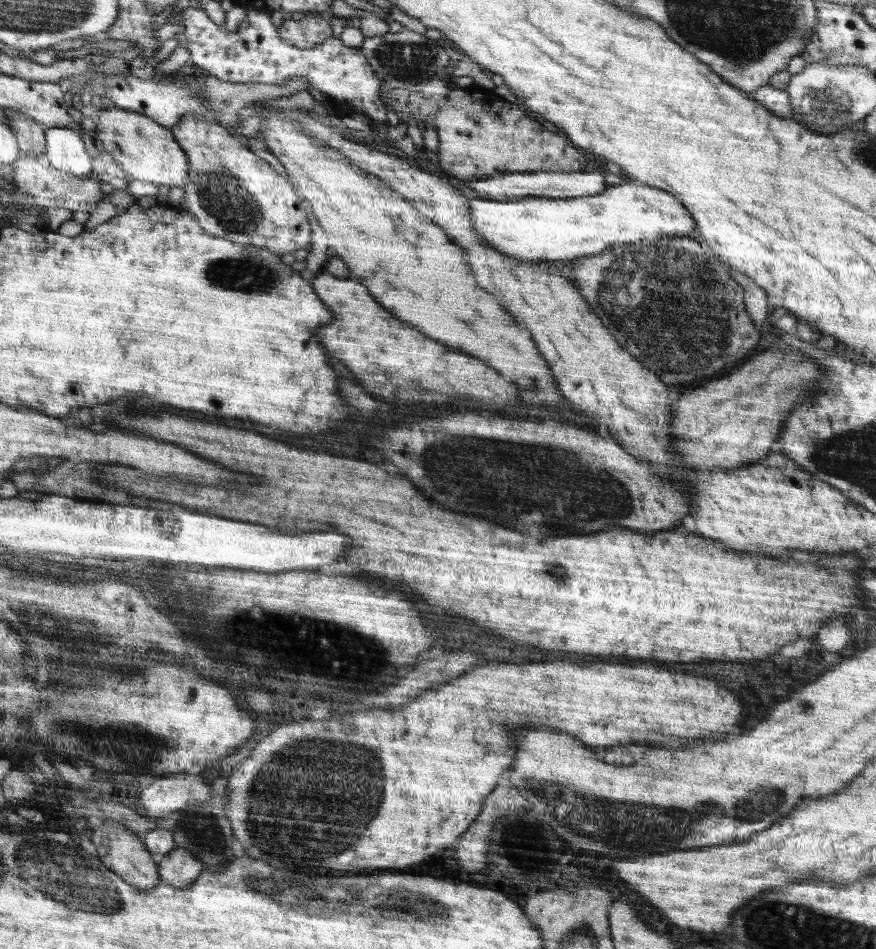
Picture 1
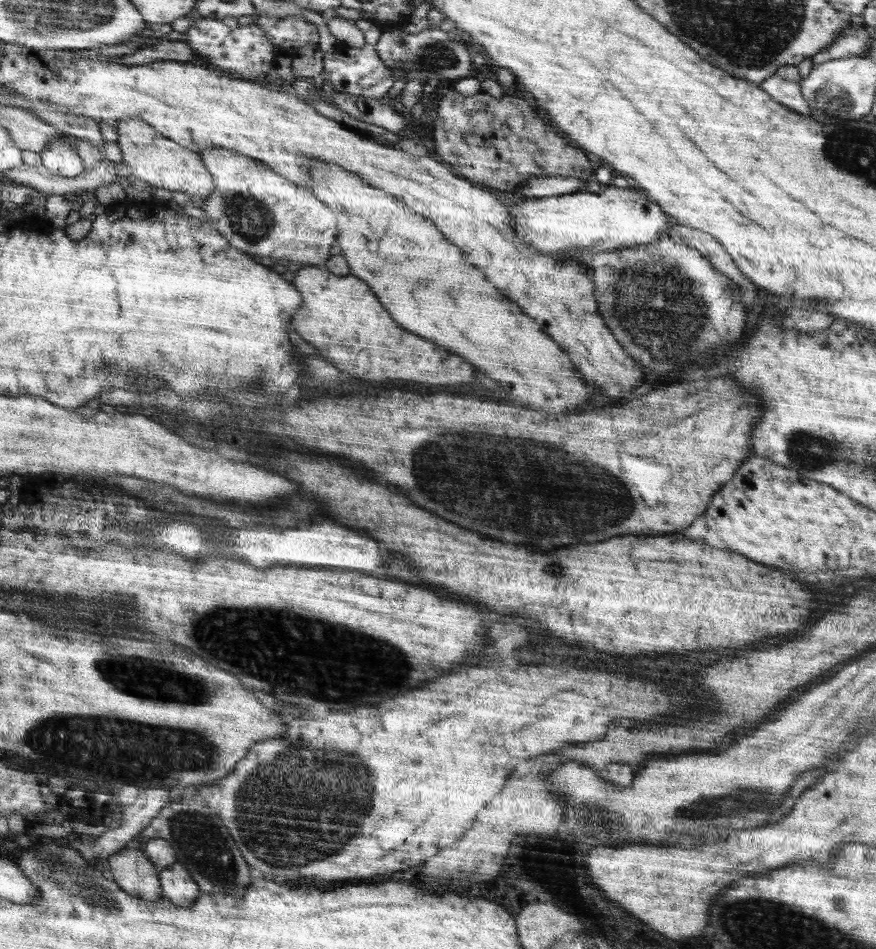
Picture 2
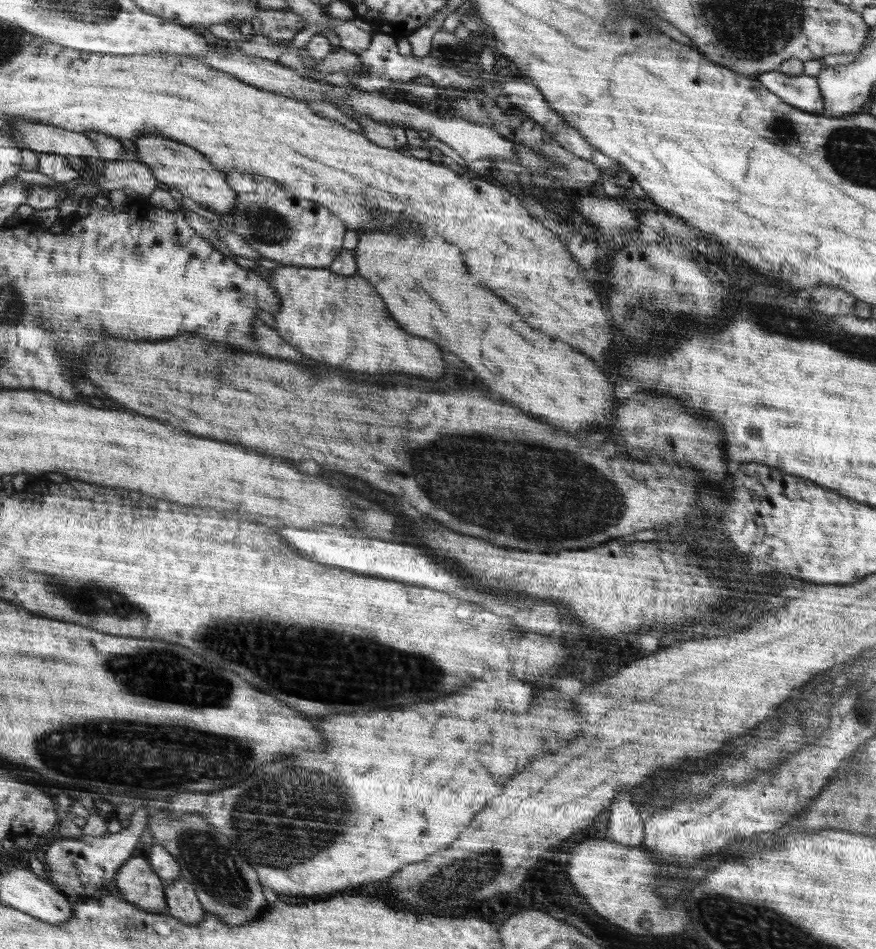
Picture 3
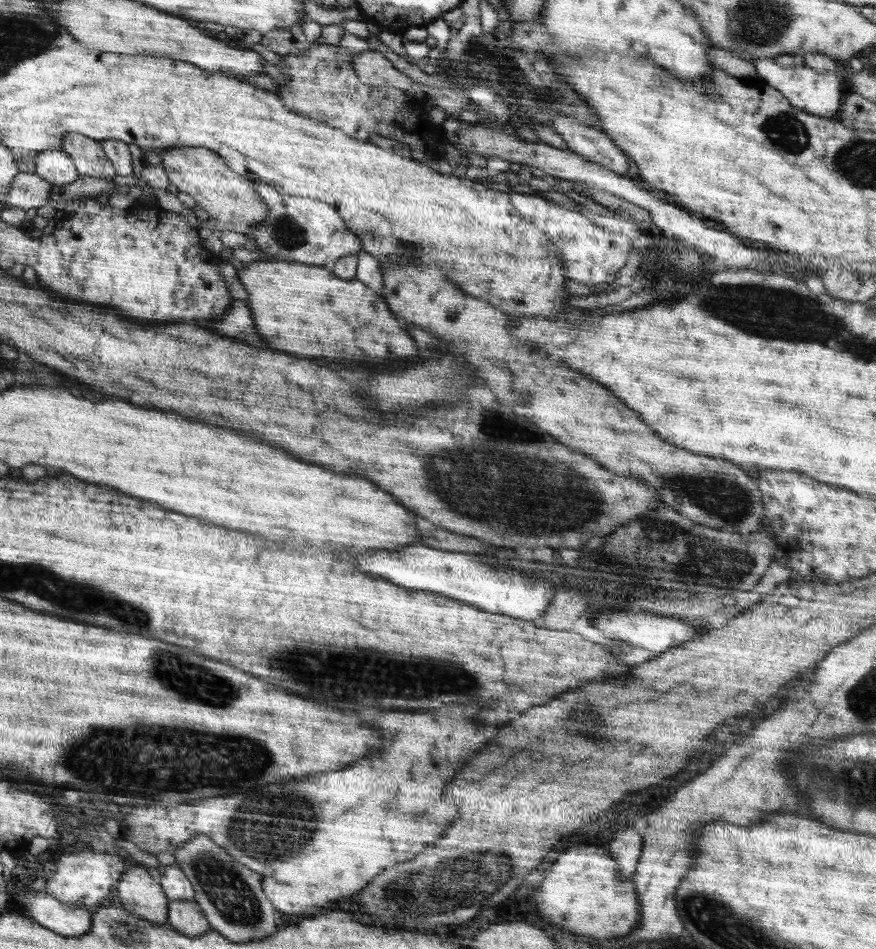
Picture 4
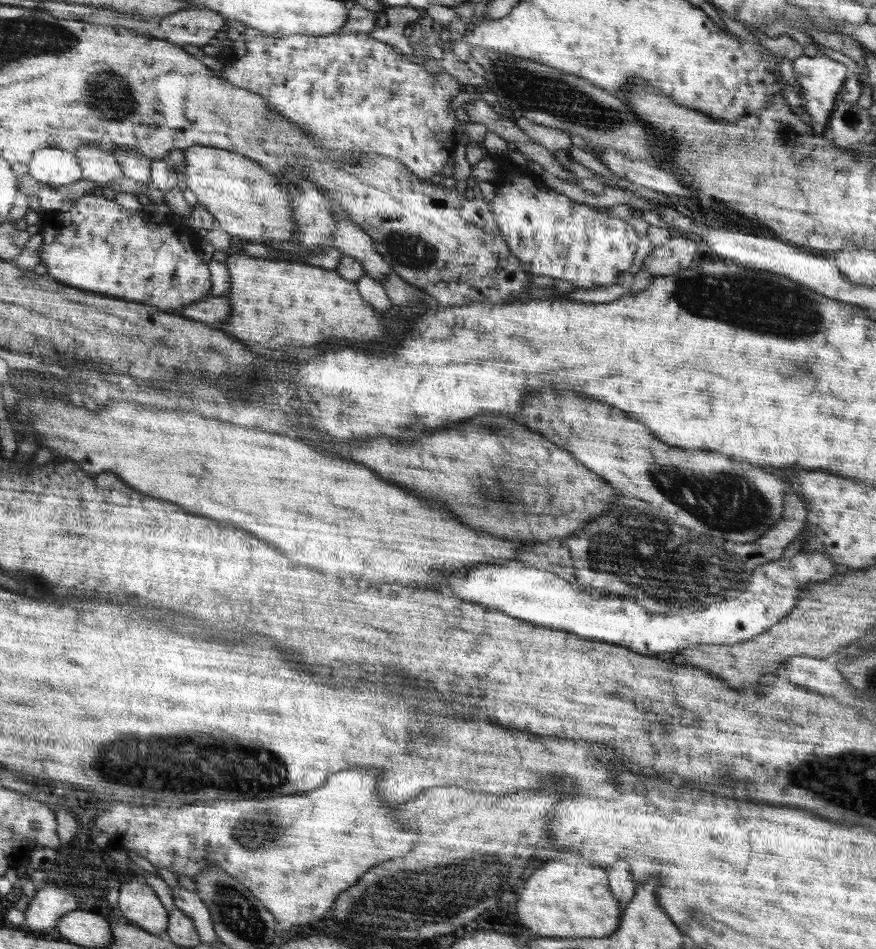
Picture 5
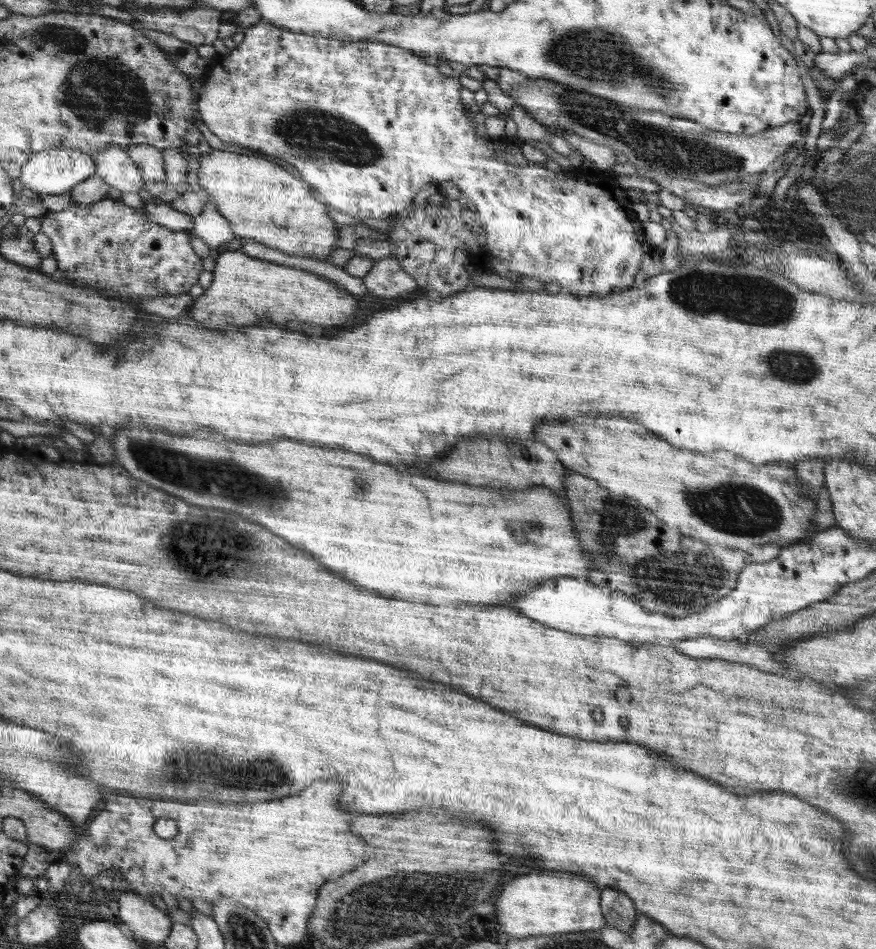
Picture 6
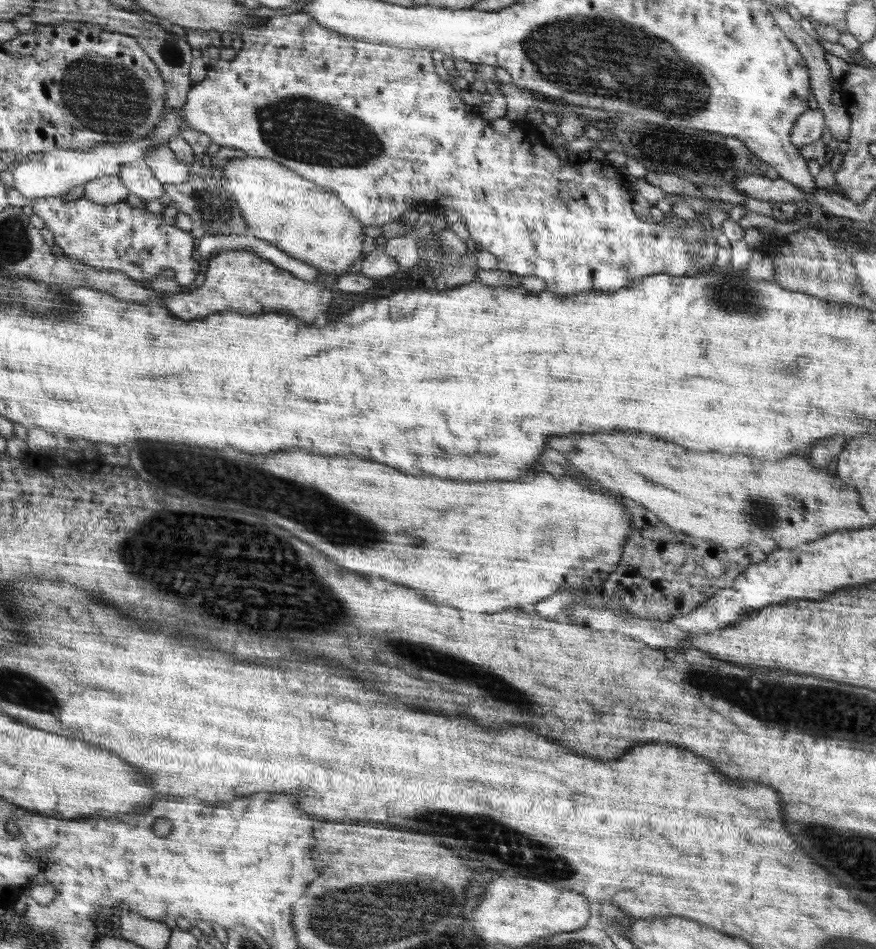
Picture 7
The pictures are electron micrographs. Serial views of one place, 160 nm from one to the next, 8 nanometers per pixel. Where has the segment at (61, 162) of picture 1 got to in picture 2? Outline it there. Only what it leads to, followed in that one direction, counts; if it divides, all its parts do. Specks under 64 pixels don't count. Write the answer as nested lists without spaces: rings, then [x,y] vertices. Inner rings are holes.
[[[54,139],[40,156],[41,164],[58,176],[72,178],[84,172],[82,157],[66,139]]]

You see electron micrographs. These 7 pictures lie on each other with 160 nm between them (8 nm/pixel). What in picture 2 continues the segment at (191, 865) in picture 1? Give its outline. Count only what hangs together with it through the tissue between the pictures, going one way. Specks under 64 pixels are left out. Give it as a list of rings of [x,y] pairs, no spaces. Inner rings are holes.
[[[172,863],[161,872],[162,890],[176,906],[190,906],[202,893],[182,863]]]

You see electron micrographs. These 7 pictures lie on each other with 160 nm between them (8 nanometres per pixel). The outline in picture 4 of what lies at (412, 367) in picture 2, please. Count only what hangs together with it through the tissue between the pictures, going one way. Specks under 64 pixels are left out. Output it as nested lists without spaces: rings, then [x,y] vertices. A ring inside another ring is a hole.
[[[266,260],[258,261],[253,263],[248,263],[243,271],[238,272],[239,280],[244,285],[246,292],[248,293],[248,308],[252,310],[252,318],[256,322],[256,328],[260,330],[260,336],[265,342],[265,346],[274,349],[279,352],[294,352],[296,356],[302,356],[302,358],[308,358],[308,356],[328,356],[328,358],[334,358],[336,354],[338,356],[344,356],[342,360],[344,362],[362,362],[362,364],[384,364],[384,362],[396,362],[396,360],[416,360],[418,358],[418,348],[416,348],[416,342],[410,338],[410,334],[406,332],[404,324],[400,324],[396,320],[394,324],[394,316],[392,312],[388,310],[388,306],[384,304],[384,298],[378,296],[378,293],[372,290],[365,283],[360,282],[356,278],[344,280],[343,278],[338,278],[335,275],[331,267],[318,266],[318,265],[307,265],[302,262],[288,262],[288,261],[278,261],[278,260]]]

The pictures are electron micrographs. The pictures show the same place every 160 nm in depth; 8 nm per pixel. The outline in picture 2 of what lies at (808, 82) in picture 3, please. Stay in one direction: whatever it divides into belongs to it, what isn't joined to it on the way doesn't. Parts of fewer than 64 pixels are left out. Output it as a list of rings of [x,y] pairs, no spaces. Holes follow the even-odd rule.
[[[775,75],[766,78],[766,82],[760,84],[766,93],[772,95],[774,99],[789,107],[790,110],[797,111],[806,117],[809,117],[810,109],[806,100],[800,94],[800,83],[794,83],[788,80],[783,80]]]

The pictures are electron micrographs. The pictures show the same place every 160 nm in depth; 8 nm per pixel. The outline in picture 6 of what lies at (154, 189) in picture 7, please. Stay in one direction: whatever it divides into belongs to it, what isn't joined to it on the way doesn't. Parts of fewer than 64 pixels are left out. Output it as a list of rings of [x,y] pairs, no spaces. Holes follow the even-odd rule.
[[[107,145],[93,155],[96,158],[96,176],[122,193],[139,193],[146,180],[140,167],[129,157],[127,148]]]

